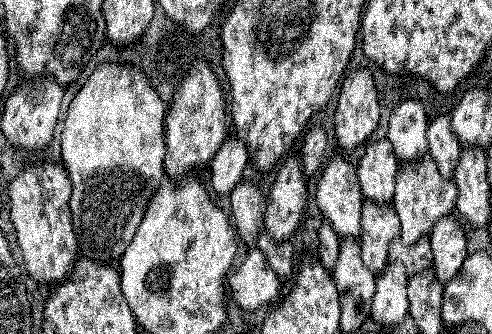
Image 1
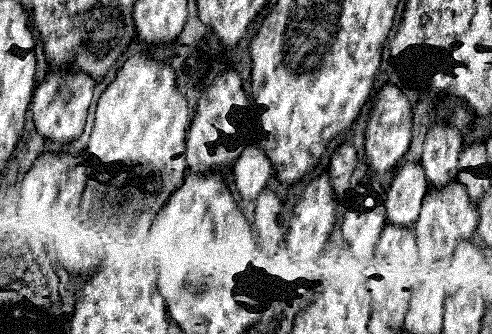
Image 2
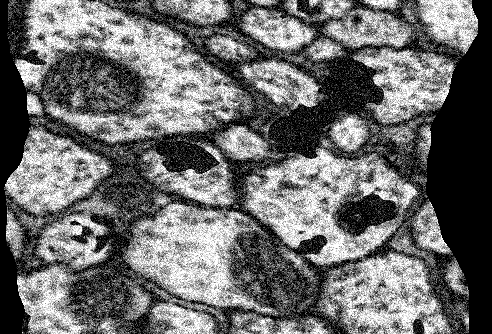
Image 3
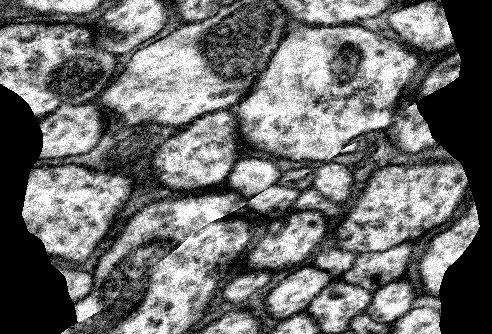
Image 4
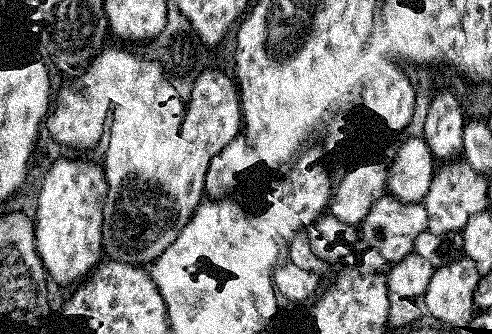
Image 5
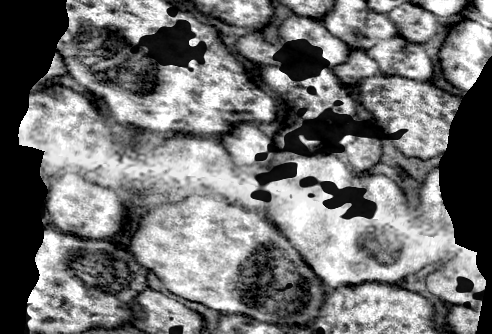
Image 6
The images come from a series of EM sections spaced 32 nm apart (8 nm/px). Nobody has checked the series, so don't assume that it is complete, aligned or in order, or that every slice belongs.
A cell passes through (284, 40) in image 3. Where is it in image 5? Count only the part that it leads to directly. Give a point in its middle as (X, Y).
(365, 183)

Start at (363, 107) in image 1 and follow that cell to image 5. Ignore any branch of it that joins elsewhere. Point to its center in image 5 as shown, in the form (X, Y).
(390, 102)

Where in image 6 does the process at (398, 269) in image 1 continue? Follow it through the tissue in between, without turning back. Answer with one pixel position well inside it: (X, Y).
(414, 22)

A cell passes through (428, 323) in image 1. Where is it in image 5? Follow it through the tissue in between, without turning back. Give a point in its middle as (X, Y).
(451, 297)

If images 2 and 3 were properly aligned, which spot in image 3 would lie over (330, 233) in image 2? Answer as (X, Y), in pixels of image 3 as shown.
(296, 67)

